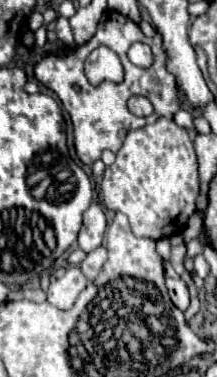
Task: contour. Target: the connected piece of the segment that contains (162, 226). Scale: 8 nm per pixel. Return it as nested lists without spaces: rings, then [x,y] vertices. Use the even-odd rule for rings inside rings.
[[[161,116],[155,124],[129,132],[121,150],[117,152],[117,160],[111,166],[107,166],[101,182],[103,204],[109,210],[123,212],[129,218],[135,236],[143,236],[151,240],[171,238],[183,232],[187,220],[195,214],[197,198],[199,198],[199,166],[197,166],[193,140],[185,128],[179,128],[171,118],[165,116]]]

